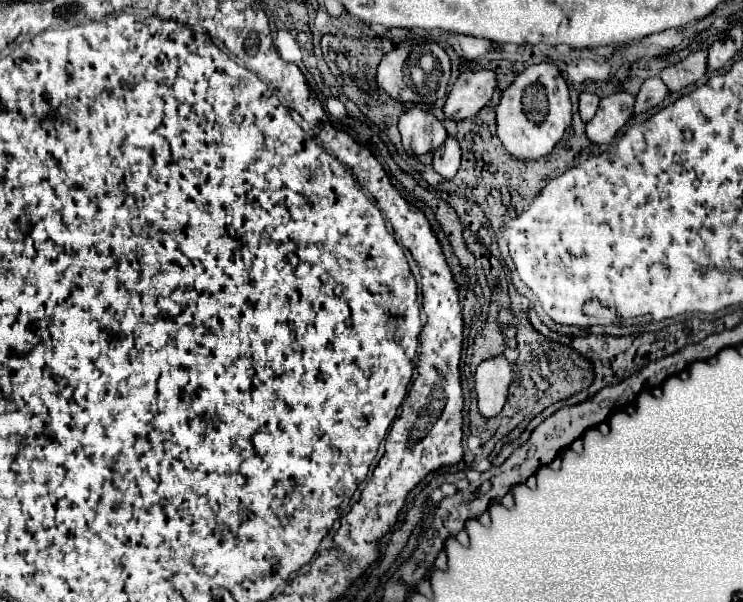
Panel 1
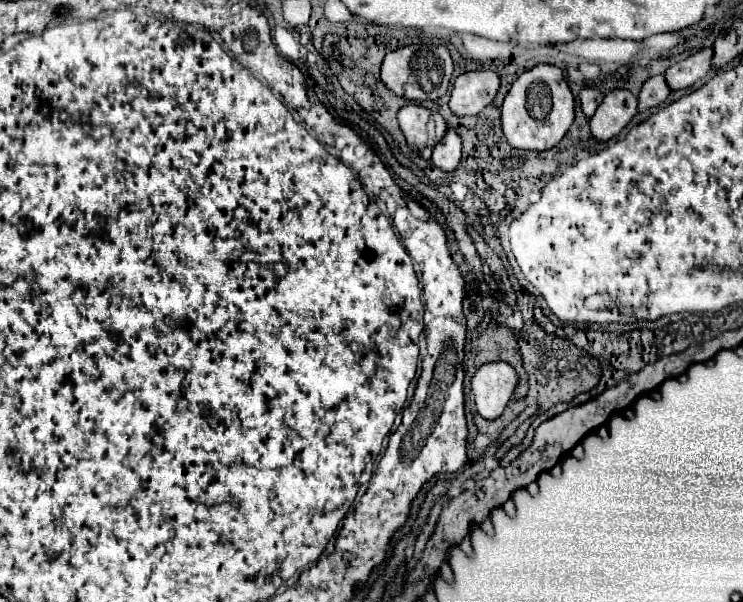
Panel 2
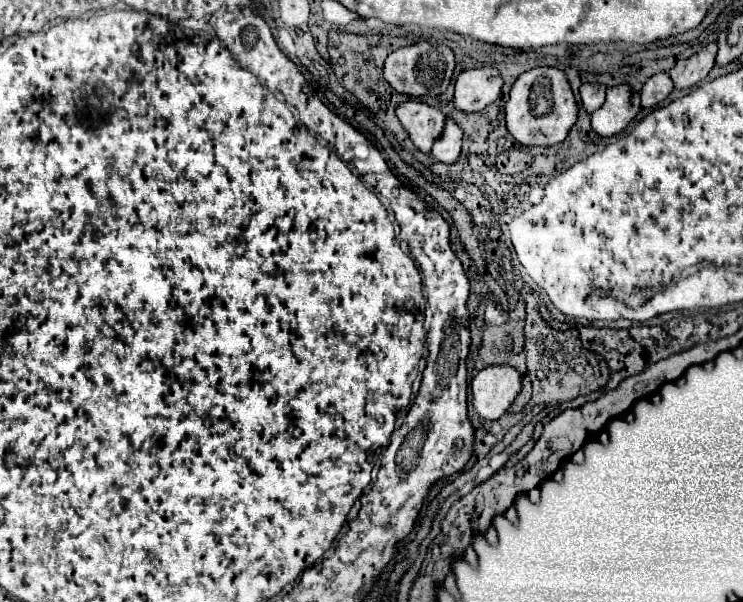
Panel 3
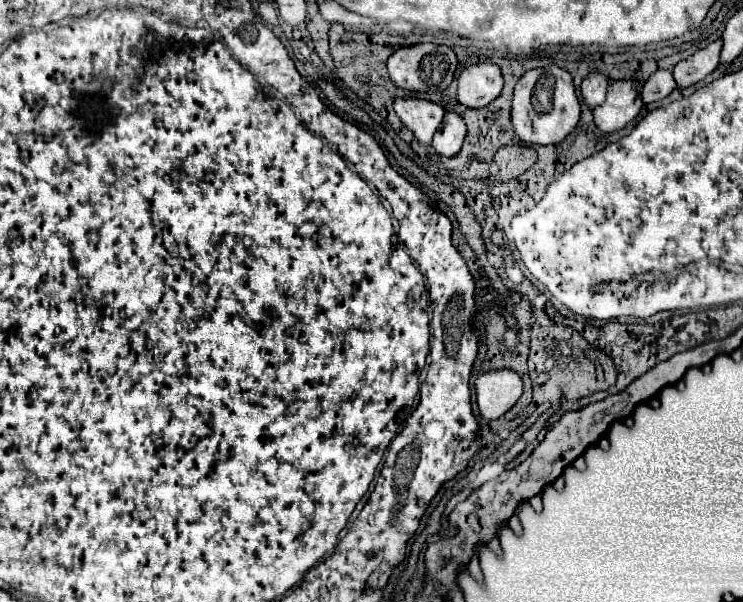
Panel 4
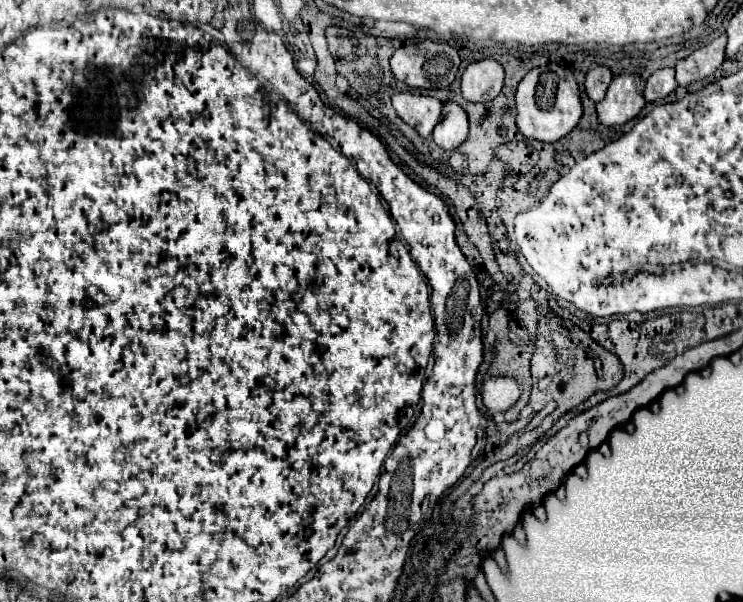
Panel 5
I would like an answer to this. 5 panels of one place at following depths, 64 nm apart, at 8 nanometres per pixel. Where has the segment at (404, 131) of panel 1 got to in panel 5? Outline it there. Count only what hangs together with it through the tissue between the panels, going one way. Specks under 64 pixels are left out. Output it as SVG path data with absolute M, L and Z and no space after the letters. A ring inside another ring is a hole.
M398 92L392 96L392 106L396 114L412 126L422 138L430 138L434 126L440 122L442 102L430 96Z

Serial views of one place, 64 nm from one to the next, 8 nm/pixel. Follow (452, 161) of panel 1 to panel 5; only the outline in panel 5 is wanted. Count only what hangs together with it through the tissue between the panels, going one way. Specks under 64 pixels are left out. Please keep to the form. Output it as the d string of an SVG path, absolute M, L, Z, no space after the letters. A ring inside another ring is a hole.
M446 102L442 108L440 124L436 124L432 138L444 150L456 150L468 136L468 118L466 112L454 104Z

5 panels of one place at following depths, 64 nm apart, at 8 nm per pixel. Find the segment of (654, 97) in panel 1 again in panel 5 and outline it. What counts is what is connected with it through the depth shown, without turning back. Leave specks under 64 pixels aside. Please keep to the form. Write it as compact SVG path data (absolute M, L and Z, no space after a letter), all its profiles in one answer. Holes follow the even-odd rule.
M674 68L656 70L656 72L646 80L644 98L646 98L646 102L654 102L654 100L658 100L658 98L666 98L676 86L678 86L678 84L676 84L676 80L674 80Z

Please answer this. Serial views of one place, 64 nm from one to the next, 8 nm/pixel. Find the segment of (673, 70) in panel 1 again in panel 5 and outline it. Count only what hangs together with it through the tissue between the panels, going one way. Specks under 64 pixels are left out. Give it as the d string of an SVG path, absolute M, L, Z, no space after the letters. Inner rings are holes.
M720 36L708 46L680 60L676 64L676 82L678 82L678 70L680 70L680 82L678 82L680 86L688 86L712 74L724 62L724 46L726 46L726 36Z

